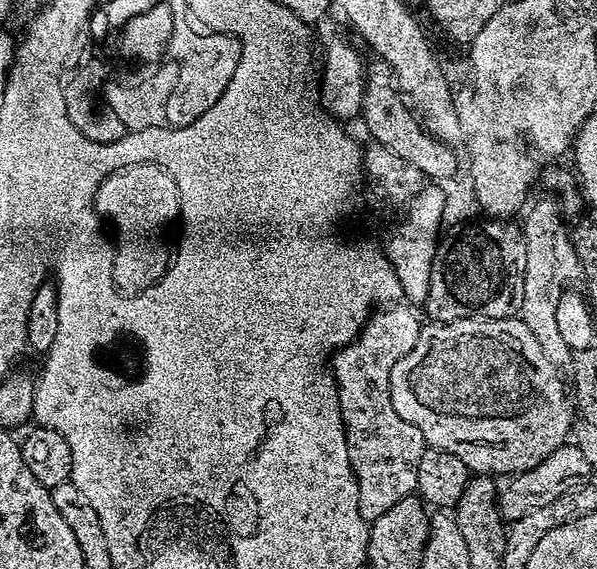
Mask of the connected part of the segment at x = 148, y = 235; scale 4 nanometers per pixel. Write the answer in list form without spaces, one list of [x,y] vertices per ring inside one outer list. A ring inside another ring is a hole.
[[[158,163],[126,165],[101,182],[94,202],[96,211],[107,221],[112,220],[118,232],[112,262],[112,278],[116,287],[131,294],[157,283],[166,274],[170,263],[167,230],[177,223],[181,215],[175,178]]]

